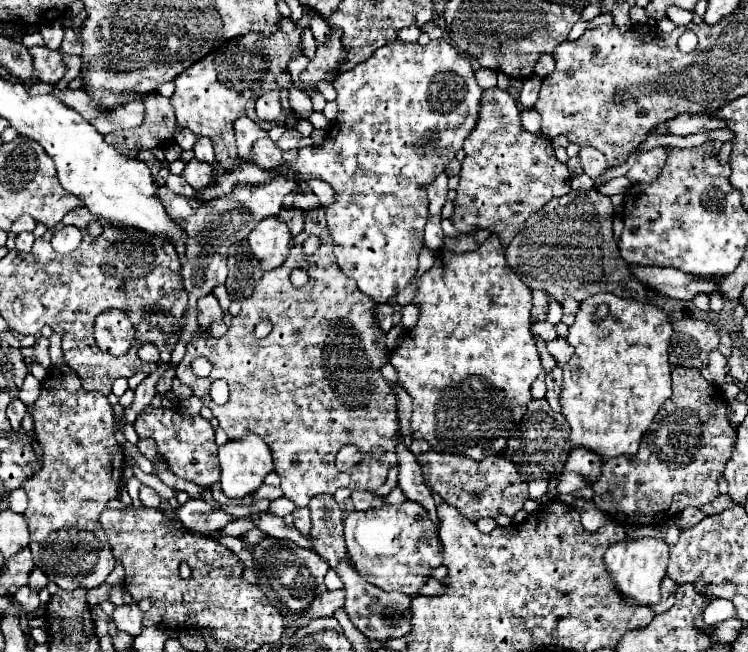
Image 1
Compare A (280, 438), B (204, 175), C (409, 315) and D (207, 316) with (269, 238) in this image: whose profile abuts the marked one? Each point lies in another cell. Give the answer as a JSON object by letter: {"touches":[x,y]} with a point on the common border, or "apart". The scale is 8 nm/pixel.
{"A":{"touches":[285,259]},"B":"apart","C":"apart","D":"apart"}

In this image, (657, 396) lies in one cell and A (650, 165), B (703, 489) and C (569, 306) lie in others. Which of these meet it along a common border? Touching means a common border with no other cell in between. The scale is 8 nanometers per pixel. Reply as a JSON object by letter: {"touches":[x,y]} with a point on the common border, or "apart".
{"A":"apart","B":{"touches":[651,421]},"C":{"touches":[575,314]}}

